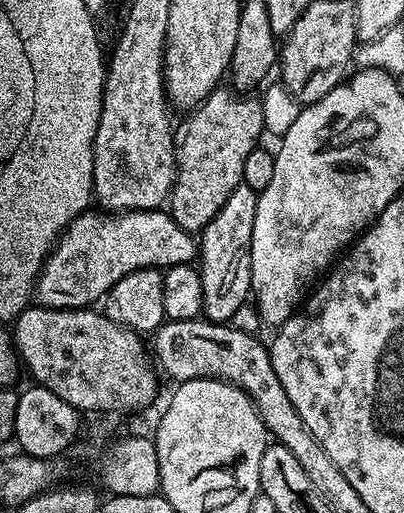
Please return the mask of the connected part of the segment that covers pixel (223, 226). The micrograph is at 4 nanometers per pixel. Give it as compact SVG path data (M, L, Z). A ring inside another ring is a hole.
M241 184L228 195L228 203L216 211L212 223L200 234L200 268L198 274L204 283L204 307L202 312L207 321L230 323L248 301L252 290L252 223L256 223L256 203L259 190Z

